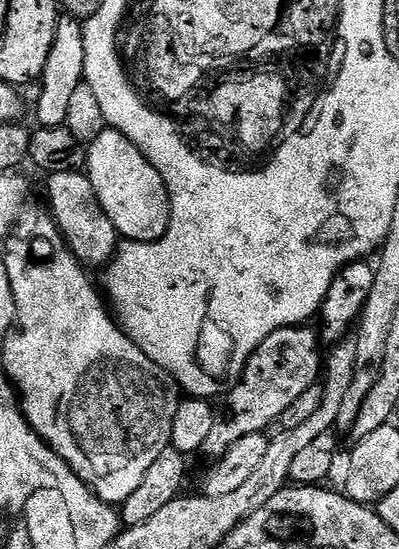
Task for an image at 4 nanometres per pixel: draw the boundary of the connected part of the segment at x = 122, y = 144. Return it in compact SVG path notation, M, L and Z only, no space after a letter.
M106 127L94 141L88 142L83 169L91 179L91 187L95 187L95 195L103 211L107 211L107 219L111 219L111 223L117 228L118 238L148 243L157 241L169 229L169 192L163 179L139 149L117 129Z

